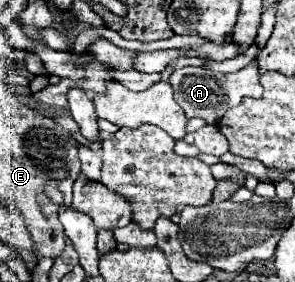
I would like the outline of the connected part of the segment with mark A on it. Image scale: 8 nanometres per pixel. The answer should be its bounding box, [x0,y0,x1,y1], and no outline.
[169,59,263,125]

